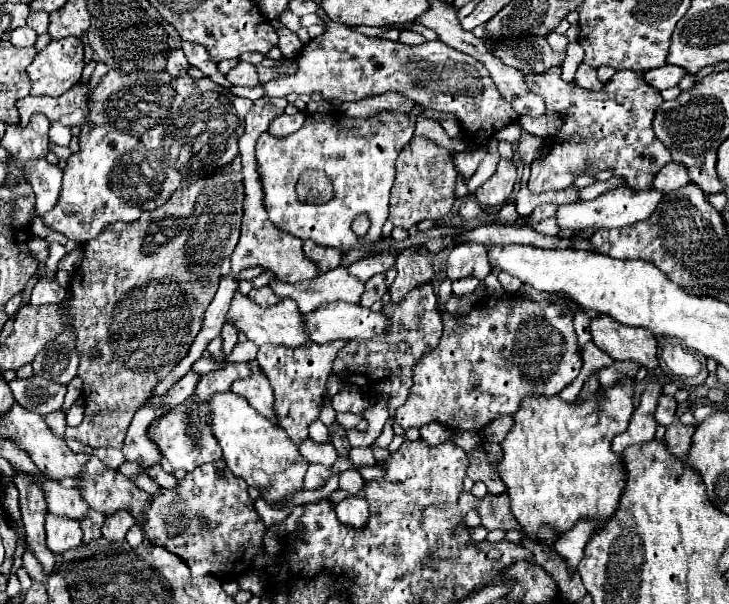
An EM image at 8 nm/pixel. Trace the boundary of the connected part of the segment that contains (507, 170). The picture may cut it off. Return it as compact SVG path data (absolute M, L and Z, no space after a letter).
M501 159L499 165L497 165L497 171L493 173L493 177L489 181L485 181L475 191L475 199L483 207L499 207L509 199L515 181L517 181L517 171L515 171L513 159L509 159L509 161Z

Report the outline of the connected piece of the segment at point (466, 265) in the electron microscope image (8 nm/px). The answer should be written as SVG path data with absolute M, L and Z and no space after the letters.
M459 243L447 257L447 277L451 281L475 277L483 281L491 275L491 265L487 261L487 249L477 243Z

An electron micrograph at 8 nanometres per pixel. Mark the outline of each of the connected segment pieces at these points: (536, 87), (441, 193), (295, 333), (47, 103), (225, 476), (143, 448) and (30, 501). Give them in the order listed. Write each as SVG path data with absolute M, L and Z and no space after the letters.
M561 67L547 69L545 73L527 73L527 87L543 97L545 115L559 113L563 119L547 153L531 163L529 191L559 191L573 185L583 175L595 175L603 169L615 169L615 175L625 177L631 189L649 189L655 173L671 161L669 149L657 139L653 129L655 109L663 103L661 93L643 79L643 71L615 71L611 81L603 83L599 91L583 89L577 83L561 79Z
M415 137L407 147L401 149L397 157L397 179L391 189L391 205L389 205L389 221L395 227L411 229L423 219L433 219L441 225L455 205L455 179L457 171L453 161L449 161L449 151L427 141Z
M235 293L227 321L233 321L235 327L241 333L245 333L247 339L251 339L255 345L273 343L273 345L285 345L285 347L301 347L303 343L309 341L309 333L307 333L305 323L303 323L303 313L299 311L297 303L291 297L283 297L283 299L279 299L277 305L261 309L249 297Z
M73 85L61 97L23 97L19 101L19 115L21 125L25 127L35 113L41 113L49 119L49 123L63 123L65 127L79 127L87 121L89 107L87 107L87 85Z
M223 459L201 465L193 473L187 473L187 477L179 481L177 489L161 489L161 493L153 497L155 501L151 505L151 513L147 515L147 525L143 525L143 531L151 543L163 545L171 553L177 553L187 563L193 577L215 575L219 579L233 579L251 567L257 549L261 549L265 525L253 509L253 499L247 495L247 483L241 477L235 477Z
M141 407L135 413L135 417L127 429L123 455L125 455L125 461L135 461L139 465L141 473L147 473L155 465L161 465L159 449L155 449L155 445L151 445L151 441L147 441L147 425L153 419L157 419L159 415L165 415L167 411L169 411L169 407L159 409L159 411L151 411L147 407Z
M17 473L15 477L15 485L19 489L19 505L27 533L27 547L39 559L43 573L49 575L55 567L55 555L45 545L45 529L43 529L47 515L45 495L35 483L27 481L27 477L23 477L21 473Z

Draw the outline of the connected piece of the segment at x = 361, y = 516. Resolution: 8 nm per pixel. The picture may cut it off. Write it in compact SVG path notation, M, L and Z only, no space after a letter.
M347 497L341 503L335 505L335 513L339 517L339 521L347 527L353 529L361 529L367 519L369 519L369 511L367 511L367 501L365 499L357 499L357 497Z

